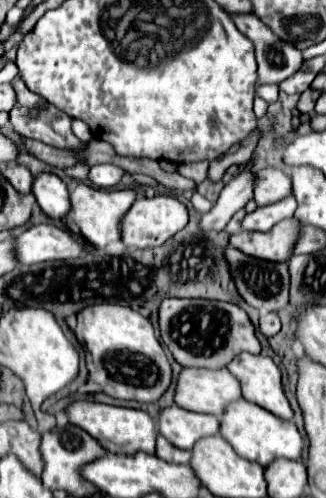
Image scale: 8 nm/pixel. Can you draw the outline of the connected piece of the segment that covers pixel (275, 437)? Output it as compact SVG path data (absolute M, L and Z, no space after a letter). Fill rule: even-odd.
M246 399L234 401L228 405L222 421L220 421L220 433L222 437L236 449L236 453L248 461L256 461L262 467L268 467L274 459L292 459L300 461L302 451L306 449L306 439L300 435L296 425L292 421L278 419L270 411L262 409L256 403L250 403Z

